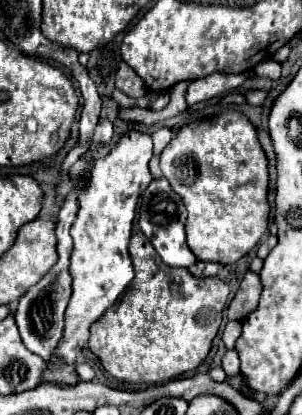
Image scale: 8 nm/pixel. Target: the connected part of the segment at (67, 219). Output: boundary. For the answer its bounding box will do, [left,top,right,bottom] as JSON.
[16,192,78,384]

